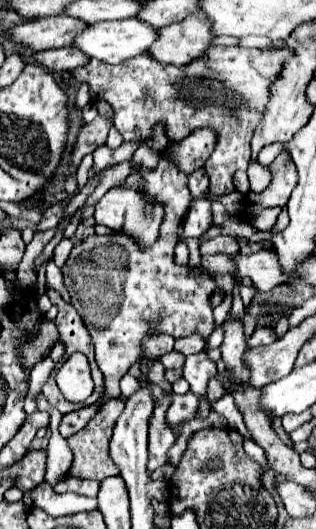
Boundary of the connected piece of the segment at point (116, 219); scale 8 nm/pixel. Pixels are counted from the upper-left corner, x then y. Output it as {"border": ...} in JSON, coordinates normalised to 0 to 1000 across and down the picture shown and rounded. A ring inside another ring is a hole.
{"border":[[[415,353],[351,355],[297,393],[304,423],[329,423],[329,427],[354,431],[361,439],[405,442],[405,450],[430,454],[430,461],[456,473],[468,465],[481,465],[481,457],[494,457],[494,450],[506,442],[506,427],[513,427],[513,408],[519,408],[513,386],[481,382],[456,363]],[[481,393],[487,393],[487,401],[481,401]]]}

